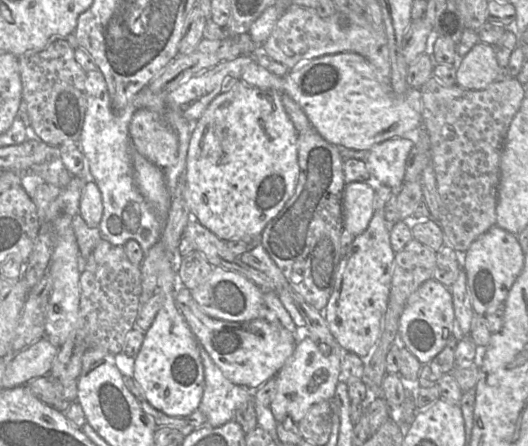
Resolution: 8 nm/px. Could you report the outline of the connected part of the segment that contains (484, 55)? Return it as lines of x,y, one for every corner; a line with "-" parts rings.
480,41
456,65
456,85
463,89
481,90
505,77
512,76
502,71
492,46

